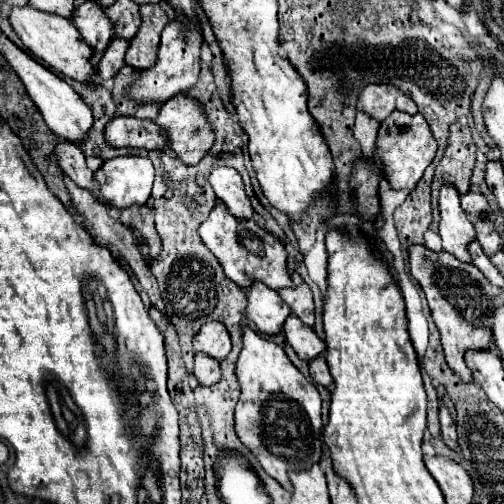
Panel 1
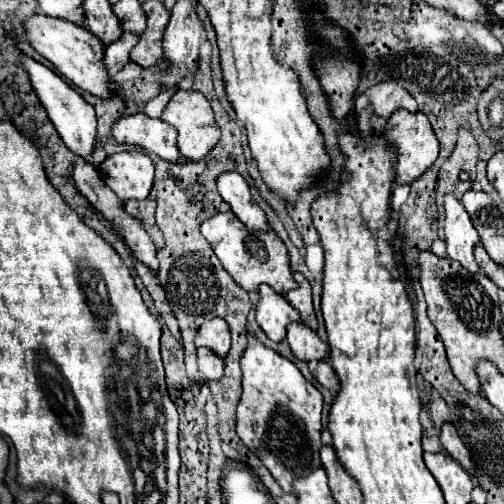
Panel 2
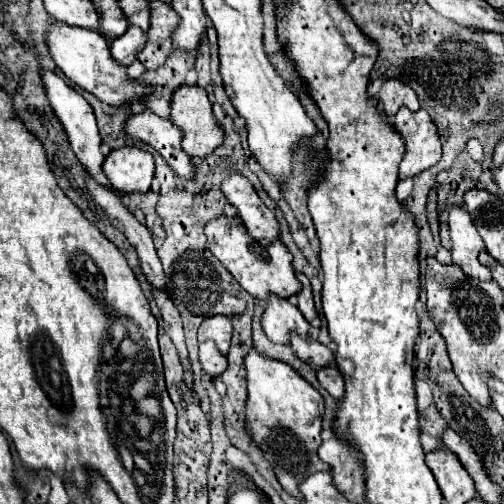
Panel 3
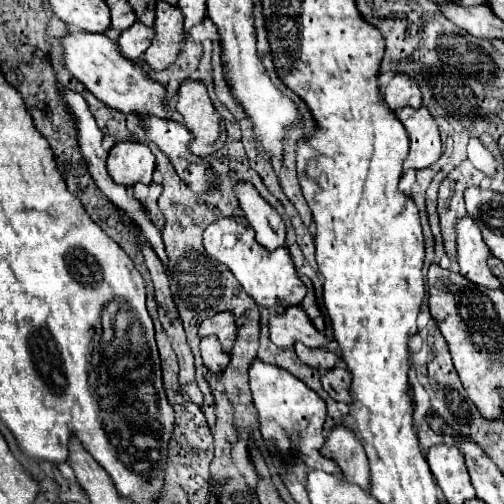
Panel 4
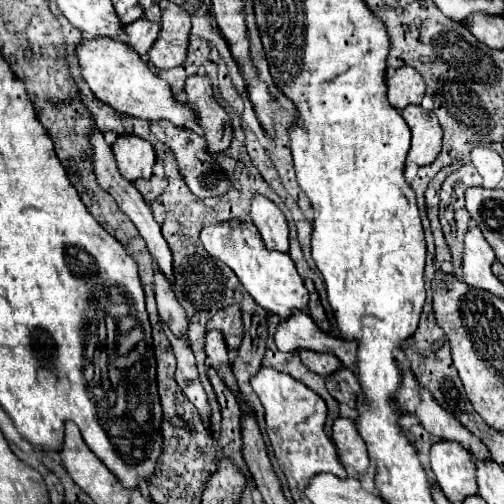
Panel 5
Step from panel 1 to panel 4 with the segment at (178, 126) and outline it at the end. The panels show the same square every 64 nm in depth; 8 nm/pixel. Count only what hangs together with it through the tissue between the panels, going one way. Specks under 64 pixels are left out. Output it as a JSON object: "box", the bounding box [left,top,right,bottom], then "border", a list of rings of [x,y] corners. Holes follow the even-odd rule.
{"box":[176,78,228,158],"border":[[[188,78],[180,86],[178,96],[180,98],[176,104],[176,112],[182,116],[184,124],[194,134],[194,142],[190,144],[190,150],[200,158],[218,152],[226,144],[228,134],[218,110],[214,108],[208,96],[204,82]]]}

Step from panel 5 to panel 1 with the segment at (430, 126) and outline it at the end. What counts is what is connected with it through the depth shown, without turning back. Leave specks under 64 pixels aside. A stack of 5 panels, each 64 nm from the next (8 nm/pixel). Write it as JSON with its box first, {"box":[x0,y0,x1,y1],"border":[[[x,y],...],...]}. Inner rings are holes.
{"box":[376,110,438,190],"border":[[[396,110],[382,122],[382,126],[378,130],[376,158],[384,164],[384,174],[390,182],[390,186],[396,190],[400,190],[400,188],[412,190],[418,184],[418,180],[422,178],[428,164],[434,160],[436,150],[438,150],[438,144],[422,114],[410,116],[410,114]]]}

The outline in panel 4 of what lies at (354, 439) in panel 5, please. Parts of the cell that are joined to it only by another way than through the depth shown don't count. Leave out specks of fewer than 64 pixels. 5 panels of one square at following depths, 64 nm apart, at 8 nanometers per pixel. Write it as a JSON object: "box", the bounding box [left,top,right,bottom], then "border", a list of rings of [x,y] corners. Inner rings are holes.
{"box":[322,424,370,488],"border":[[[342,424],[336,426],[328,434],[326,446],[322,452],[328,458],[332,456],[332,460],[342,468],[344,480],[358,484],[362,488],[368,486],[368,482],[370,482],[368,458],[366,458],[366,452],[364,452],[360,440],[354,436],[354,432],[350,428],[344,428]]]}

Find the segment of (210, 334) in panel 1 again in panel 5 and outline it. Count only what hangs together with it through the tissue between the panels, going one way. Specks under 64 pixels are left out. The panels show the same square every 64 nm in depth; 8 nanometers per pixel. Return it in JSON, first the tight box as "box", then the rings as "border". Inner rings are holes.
{"box":[208,304,244,350],"border":[[[230,304],[228,308],[220,308],[220,312],[214,314],[214,318],[208,322],[208,330],[220,330],[226,338],[226,344],[230,350],[236,350],[240,346],[240,340],[244,338],[244,328],[240,320],[242,312],[238,304]]]}

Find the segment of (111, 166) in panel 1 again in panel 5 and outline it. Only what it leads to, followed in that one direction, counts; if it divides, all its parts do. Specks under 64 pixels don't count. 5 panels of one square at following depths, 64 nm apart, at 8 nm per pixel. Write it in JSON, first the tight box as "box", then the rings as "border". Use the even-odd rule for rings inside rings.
{"box":[112,136,156,182],"border":[[[118,136],[118,140],[112,144],[118,168],[122,176],[130,182],[136,182],[140,178],[152,176],[152,166],[156,162],[154,148],[148,140],[142,140],[138,136]]]}

